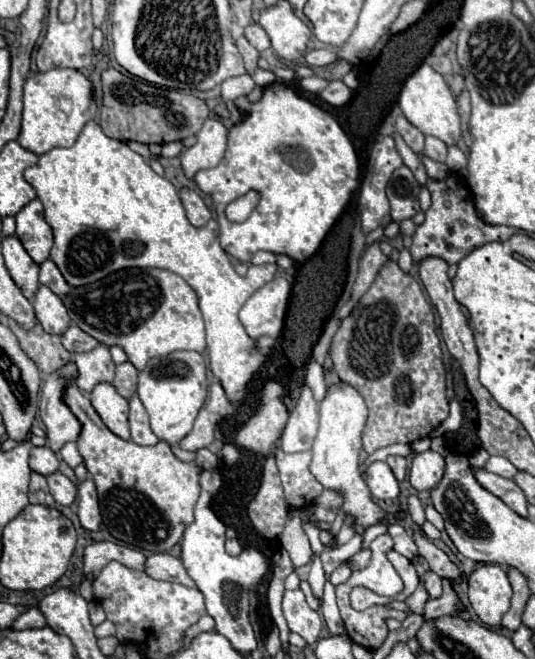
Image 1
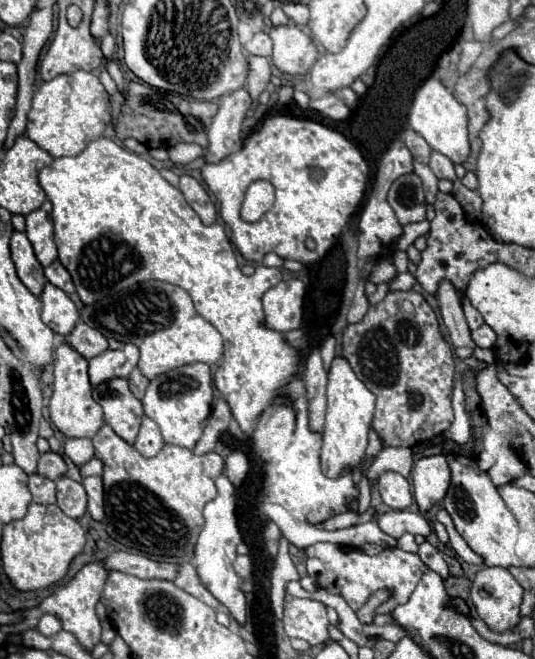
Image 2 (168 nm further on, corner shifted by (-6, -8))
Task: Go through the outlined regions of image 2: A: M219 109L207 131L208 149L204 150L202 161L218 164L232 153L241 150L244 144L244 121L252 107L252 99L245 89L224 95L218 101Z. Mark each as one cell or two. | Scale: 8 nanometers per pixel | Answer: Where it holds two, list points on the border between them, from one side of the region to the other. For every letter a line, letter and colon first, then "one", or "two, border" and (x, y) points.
A: one

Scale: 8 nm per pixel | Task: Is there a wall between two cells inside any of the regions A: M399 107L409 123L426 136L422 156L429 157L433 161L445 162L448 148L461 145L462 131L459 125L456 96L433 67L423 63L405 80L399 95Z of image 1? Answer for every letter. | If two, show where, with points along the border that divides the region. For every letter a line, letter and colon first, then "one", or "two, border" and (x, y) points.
A: two, border (426, 136), (436, 136), (448, 147)

